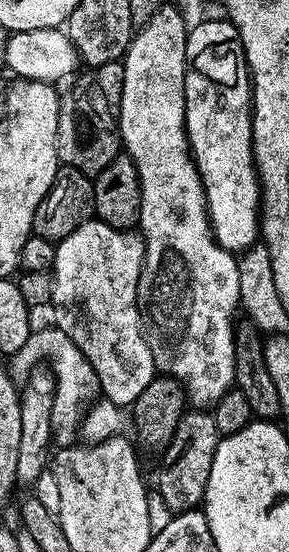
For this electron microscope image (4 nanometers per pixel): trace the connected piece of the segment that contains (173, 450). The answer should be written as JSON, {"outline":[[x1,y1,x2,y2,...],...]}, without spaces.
{"outline":[[188,411,178,423,172,442,166,447,168,462,160,473,160,497,173,514,195,509,203,502,206,479,210,479,210,463,214,463,214,451,220,442,221,433,214,423,211,412]]}

